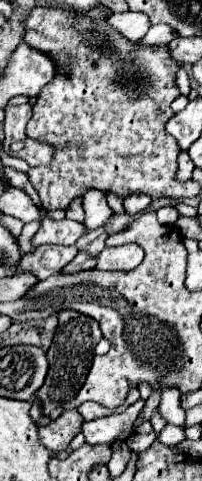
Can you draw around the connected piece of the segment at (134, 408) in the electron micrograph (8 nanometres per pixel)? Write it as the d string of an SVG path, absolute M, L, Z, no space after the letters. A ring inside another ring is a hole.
M140 399L121 414L112 414L94 421L84 422L81 432L90 445L111 445L116 441L127 440L145 401Z

